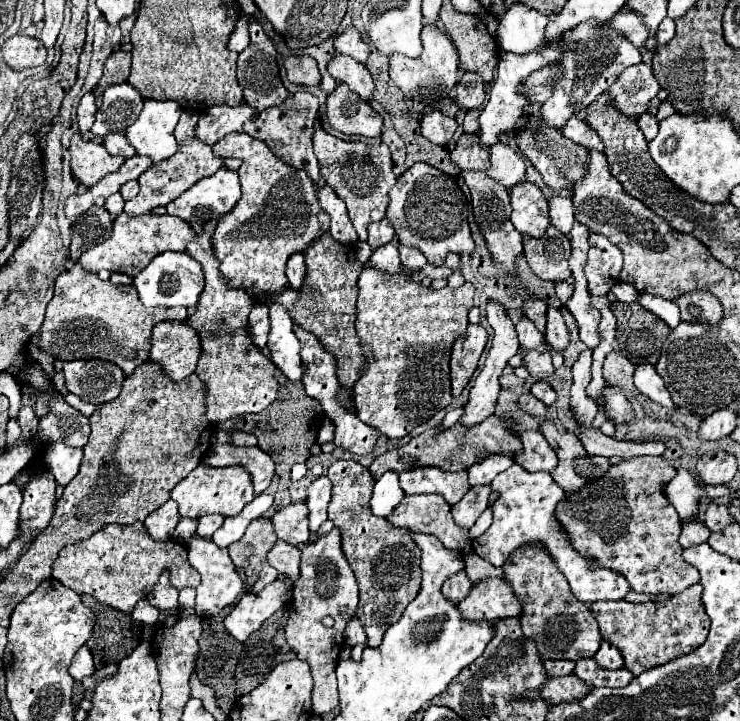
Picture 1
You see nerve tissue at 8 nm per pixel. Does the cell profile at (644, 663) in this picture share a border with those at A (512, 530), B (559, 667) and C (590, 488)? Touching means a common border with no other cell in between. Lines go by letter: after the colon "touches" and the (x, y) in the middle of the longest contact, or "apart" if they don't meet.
A: touches (606, 599)
B: apart
C: touches (680, 591)

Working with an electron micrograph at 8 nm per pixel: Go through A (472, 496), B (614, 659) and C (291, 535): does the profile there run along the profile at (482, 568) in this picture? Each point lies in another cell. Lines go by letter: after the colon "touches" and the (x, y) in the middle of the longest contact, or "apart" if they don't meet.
A: apart
B: apart
C: apart

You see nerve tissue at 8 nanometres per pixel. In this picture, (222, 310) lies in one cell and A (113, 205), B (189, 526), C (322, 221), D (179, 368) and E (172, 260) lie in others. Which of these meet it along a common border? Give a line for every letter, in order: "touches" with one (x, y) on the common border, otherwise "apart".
A: apart
B: apart
C: touches (221, 274)
D: touches (200, 342)
E: touches (203, 274)

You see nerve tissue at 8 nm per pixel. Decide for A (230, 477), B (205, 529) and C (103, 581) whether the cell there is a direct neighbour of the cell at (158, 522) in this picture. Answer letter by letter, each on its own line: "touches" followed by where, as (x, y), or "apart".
A: touches (177, 506)
B: apart
C: touches (150, 535)

